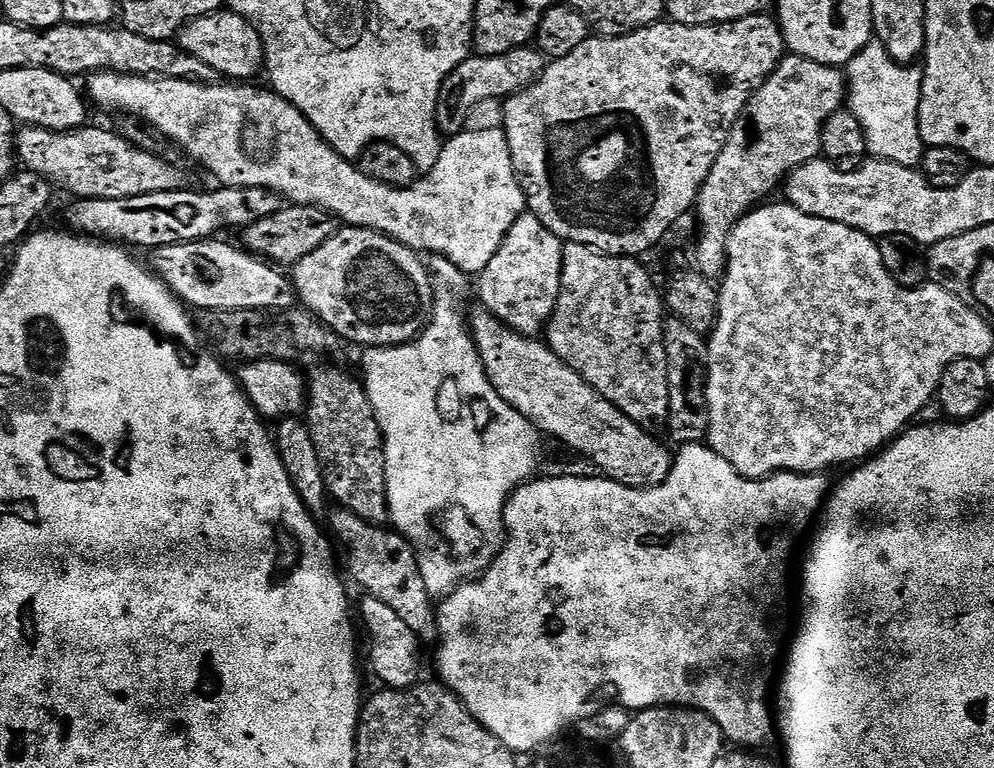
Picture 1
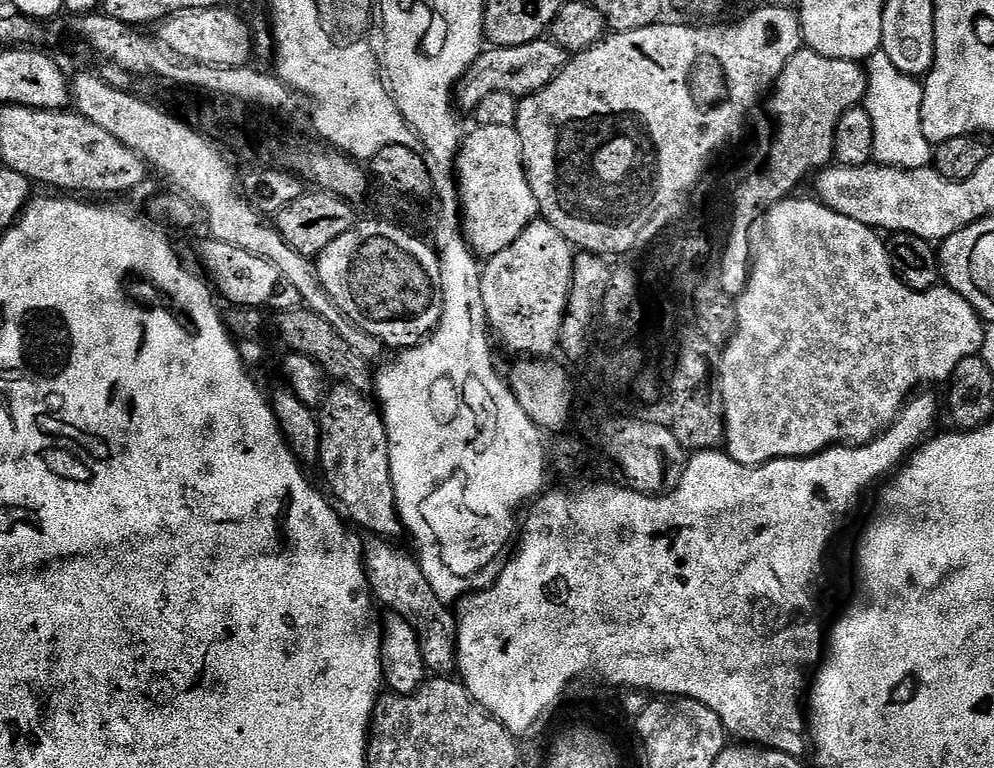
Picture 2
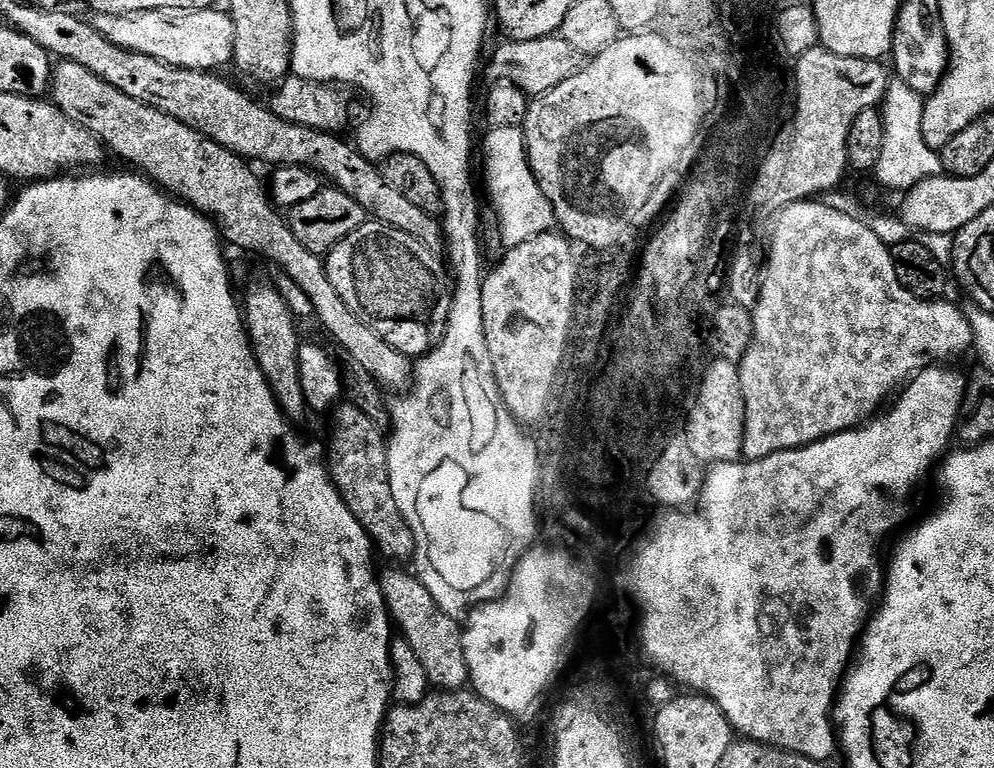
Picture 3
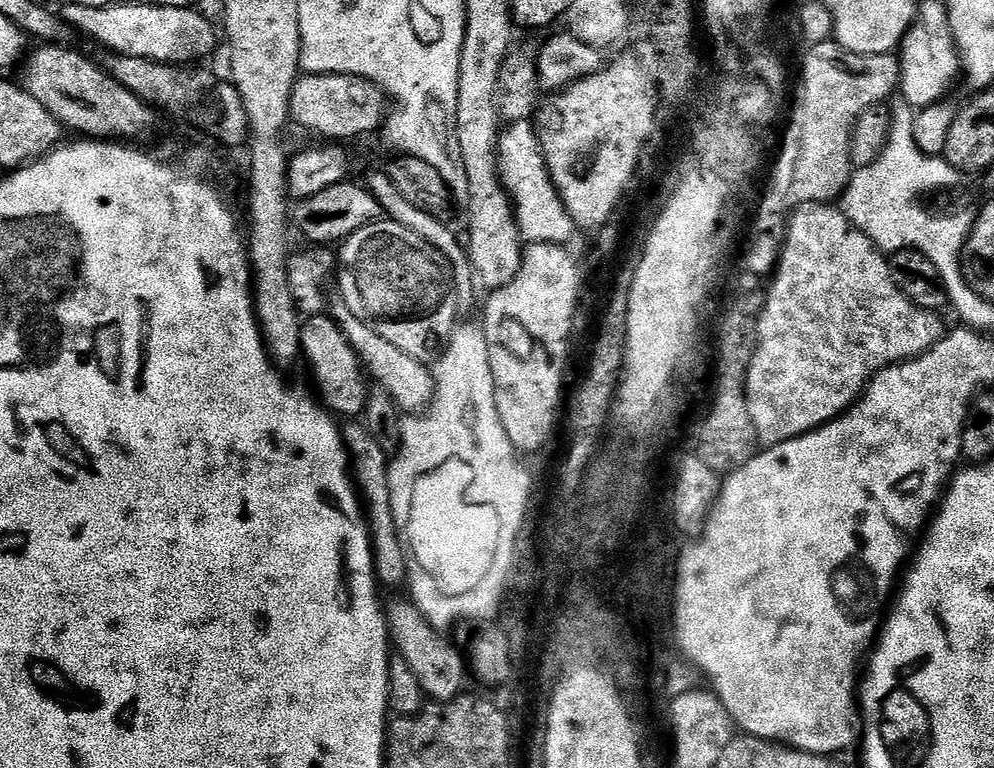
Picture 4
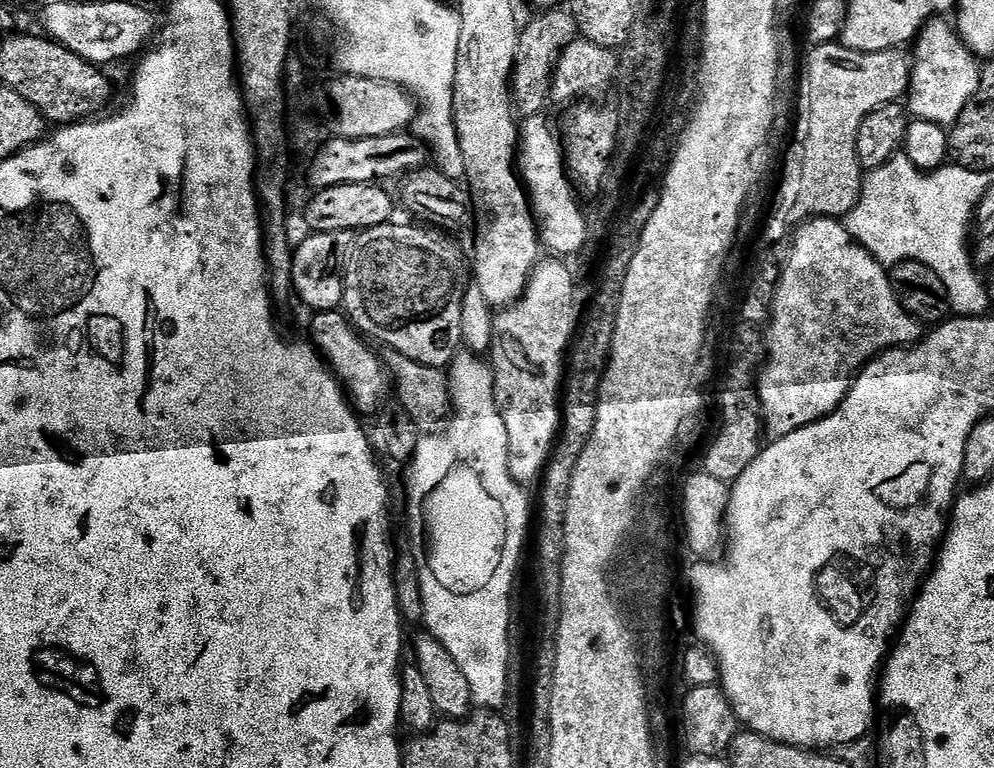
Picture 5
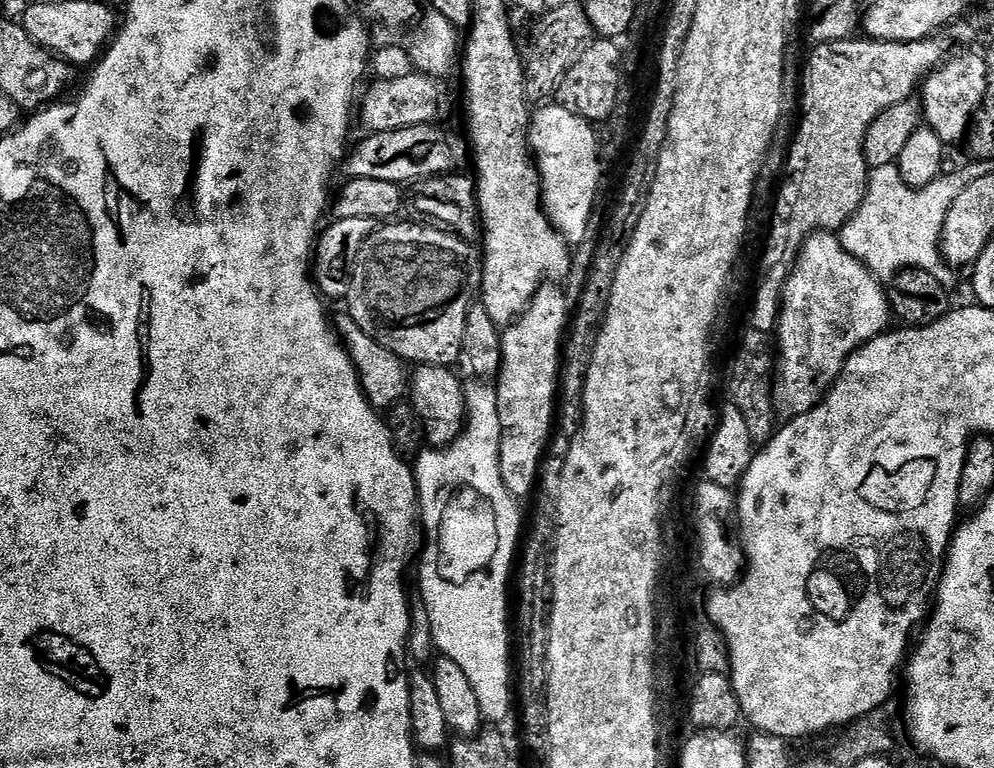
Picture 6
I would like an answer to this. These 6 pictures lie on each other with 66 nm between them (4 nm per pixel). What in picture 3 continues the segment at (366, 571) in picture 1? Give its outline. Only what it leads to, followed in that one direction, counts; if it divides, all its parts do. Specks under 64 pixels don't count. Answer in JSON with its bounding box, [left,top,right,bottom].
[378,566,469,690]

